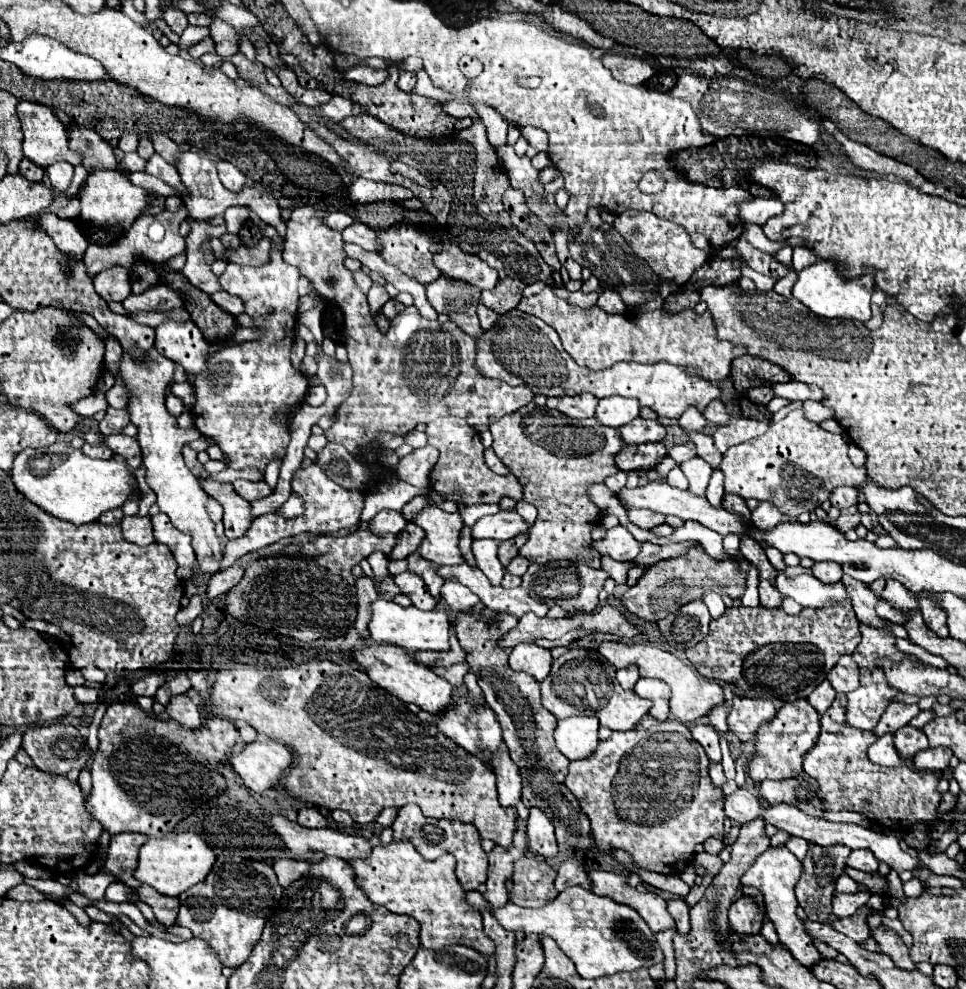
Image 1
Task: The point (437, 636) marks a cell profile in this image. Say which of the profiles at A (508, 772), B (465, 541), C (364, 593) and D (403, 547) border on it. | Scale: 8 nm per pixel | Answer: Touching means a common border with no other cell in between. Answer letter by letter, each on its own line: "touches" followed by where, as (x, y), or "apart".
A: apart
B: apart
C: touches (370, 615)
D: apart

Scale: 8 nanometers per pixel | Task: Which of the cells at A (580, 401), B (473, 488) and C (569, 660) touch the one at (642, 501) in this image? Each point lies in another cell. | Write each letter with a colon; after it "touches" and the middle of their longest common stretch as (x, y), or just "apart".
A: apart
B: apart
C: apart

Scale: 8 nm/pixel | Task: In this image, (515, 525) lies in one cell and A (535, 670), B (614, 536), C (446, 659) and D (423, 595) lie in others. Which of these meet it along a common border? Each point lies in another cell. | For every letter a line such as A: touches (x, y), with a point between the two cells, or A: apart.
A: apart
B: apart
C: apart
D: apart

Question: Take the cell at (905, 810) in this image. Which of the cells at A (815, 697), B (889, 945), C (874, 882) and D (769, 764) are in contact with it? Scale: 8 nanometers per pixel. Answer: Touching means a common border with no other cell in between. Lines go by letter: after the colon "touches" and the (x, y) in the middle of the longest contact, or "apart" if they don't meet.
A: touches (830, 706)
B: apart
C: apart
D: touches (813, 745)

